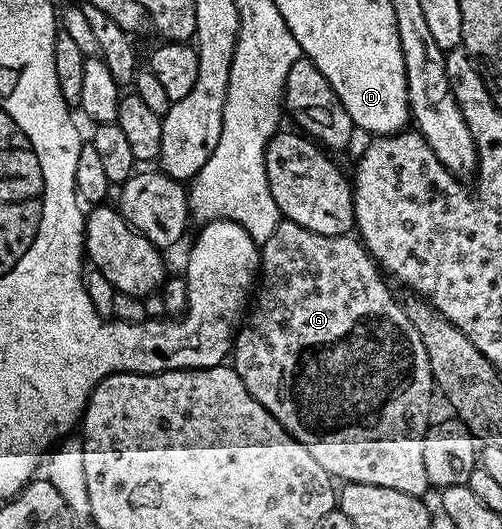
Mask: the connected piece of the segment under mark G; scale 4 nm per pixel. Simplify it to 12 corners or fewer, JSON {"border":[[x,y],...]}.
{"border":[[281,219],[230,360],[333,479],[422,498],[432,371],[355,235]]}

